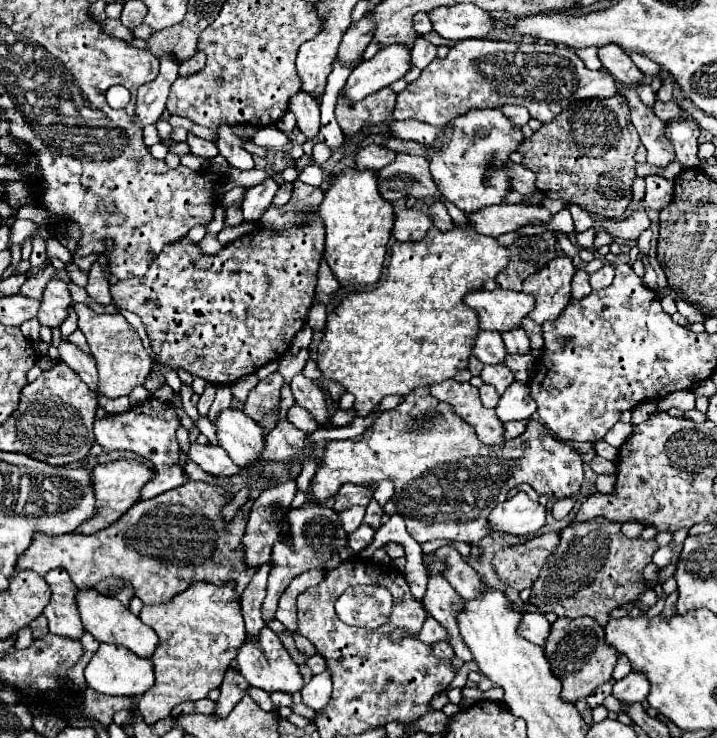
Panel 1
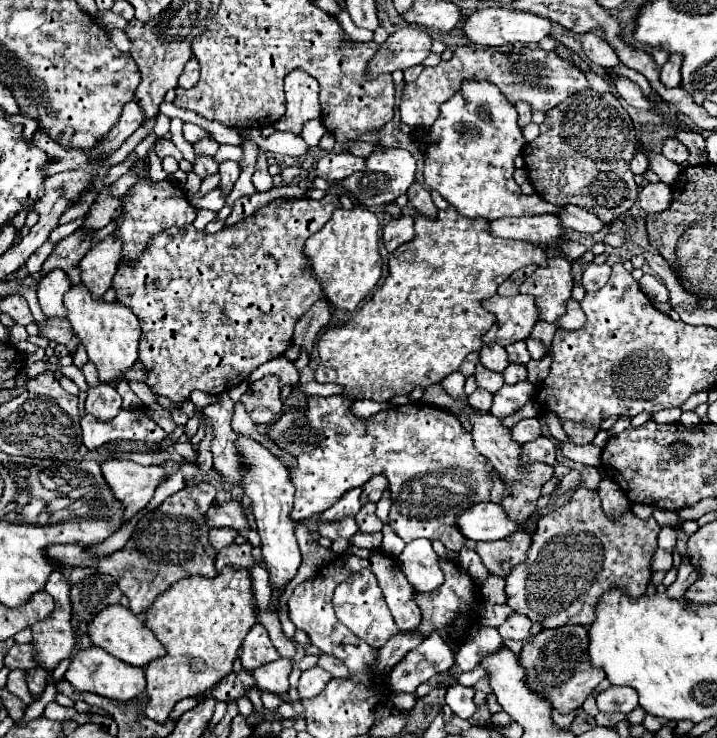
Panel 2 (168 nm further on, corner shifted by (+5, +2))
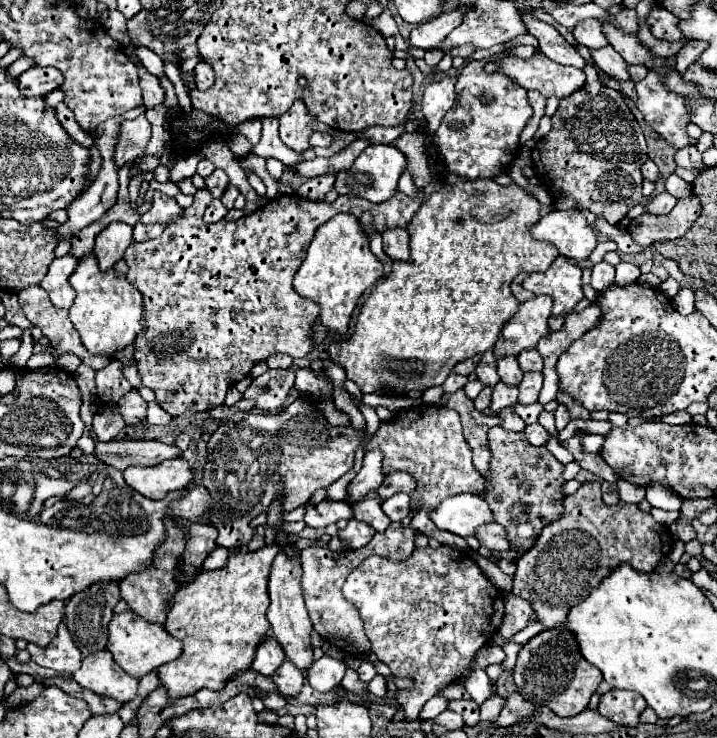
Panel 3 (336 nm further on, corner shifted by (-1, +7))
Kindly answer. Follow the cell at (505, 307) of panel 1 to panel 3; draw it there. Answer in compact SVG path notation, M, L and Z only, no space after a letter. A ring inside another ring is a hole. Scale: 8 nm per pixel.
M535 296L519 304L515 316L503 326L493 354L497 358L517 356L525 348L535 348L539 338L543 338L547 328L547 318L551 316L553 300L547 296Z

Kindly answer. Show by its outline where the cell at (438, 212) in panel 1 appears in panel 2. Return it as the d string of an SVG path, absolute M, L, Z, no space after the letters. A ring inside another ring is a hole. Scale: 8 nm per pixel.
M417 181L409 187L409 191L407 191L407 197L411 199L411 203L415 205L415 209L419 209L419 213L423 213L423 215L435 215L439 209L433 205L433 199L431 199L431 195L429 195L429 191L423 187L423 185L419 185Z

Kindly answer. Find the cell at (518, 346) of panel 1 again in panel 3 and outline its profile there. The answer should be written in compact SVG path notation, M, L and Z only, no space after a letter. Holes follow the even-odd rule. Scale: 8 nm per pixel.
M523 350L523 354L519 354L517 360L519 360L519 366L523 372L525 370L539 370L541 372L541 368L543 368L543 360L537 350Z

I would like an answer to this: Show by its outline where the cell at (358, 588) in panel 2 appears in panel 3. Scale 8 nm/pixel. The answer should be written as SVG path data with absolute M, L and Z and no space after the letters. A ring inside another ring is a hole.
M441 546L437 550L415 550L405 562L369 556L345 580L343 596L357 608L365 624L365 634L371 640L371 650L377 654L377 658L385 662L395 676L409 676L415 680L413 690L399 690L397 694L405 712L405 722L419 720L419 712L425 702L463 674L475 652L487 644L493 632L499 630L503 618L501 590L489 582L483 570L469 556L449 546Z

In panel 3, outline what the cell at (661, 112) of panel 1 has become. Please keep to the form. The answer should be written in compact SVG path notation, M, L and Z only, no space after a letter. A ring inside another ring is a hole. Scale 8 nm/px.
M605 46L601 50L591 50L591 56L595 58L595 64L605 72L609 74L611 78L619 80L619 82L627 82L631 80L629 72L627 72L627 62L611 48L611 46Z

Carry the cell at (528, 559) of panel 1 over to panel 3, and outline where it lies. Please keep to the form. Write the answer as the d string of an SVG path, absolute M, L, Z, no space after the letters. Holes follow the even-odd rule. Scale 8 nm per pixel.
M497 522L481 526L475 538L481 542L481 546L489 548L491 552L507 552L511 548L511 542L507 542L507 532Z

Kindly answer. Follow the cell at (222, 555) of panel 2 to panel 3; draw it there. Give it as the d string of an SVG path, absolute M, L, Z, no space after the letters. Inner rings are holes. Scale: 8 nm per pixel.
M217 546L207 558L205 558L205 562L203 562L203 568L205 570L219 570L219 568L223 568L225 564L227 564L227 556L229 554L238 551L239 548L227 550L227 548L221 548L221 546Z

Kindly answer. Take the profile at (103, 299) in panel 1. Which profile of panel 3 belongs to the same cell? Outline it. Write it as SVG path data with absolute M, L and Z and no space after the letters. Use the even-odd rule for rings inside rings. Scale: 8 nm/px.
M111 222L97 238L93 254L99 262L99 268L107 272L113 268L121 258L127 246L133 242L133 228L123 222Z

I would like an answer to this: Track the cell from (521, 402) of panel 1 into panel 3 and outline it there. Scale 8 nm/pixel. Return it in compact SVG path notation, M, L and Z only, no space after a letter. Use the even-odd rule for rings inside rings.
M499 382L499 386L493 388L491 410L501 410L505 406L513 406L515 402L517 402L517 386L507 386L505 382Z

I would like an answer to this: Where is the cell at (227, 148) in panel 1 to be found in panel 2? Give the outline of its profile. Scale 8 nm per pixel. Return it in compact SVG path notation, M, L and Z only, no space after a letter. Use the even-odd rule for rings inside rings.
M223 161L219 165L219 175L221 175L219 189L221 189L223 197L227 197L231 193L231 189L233 189L233 183L239 177L239 163L237 161Z

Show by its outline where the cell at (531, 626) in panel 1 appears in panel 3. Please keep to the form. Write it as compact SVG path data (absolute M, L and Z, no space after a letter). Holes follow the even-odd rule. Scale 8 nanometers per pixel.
M507 594L505 596L505 614L503 614L503 622L499 626L499 632L505 638L511 638L515 632L523 630L529 624L531 614L533 614L533 610L527 600Z

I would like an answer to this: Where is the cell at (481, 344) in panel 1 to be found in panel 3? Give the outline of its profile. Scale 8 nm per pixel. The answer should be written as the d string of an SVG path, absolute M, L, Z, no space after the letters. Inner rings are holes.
M499 358L497 372L505 384L513 384L513 386L519 386L519 382L523 378L523 370L519 370L517 358L503 358L503 360Z

